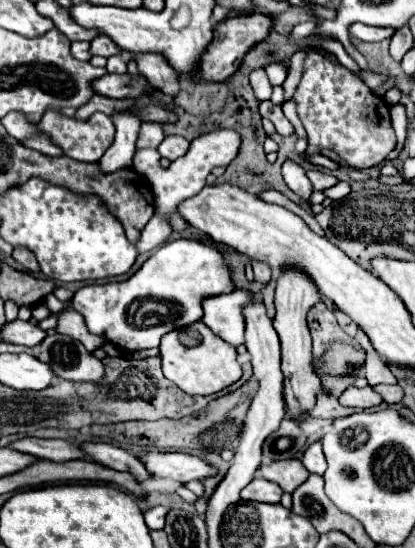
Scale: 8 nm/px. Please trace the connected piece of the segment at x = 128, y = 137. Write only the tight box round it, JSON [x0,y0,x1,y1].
[100,110,142,172]

